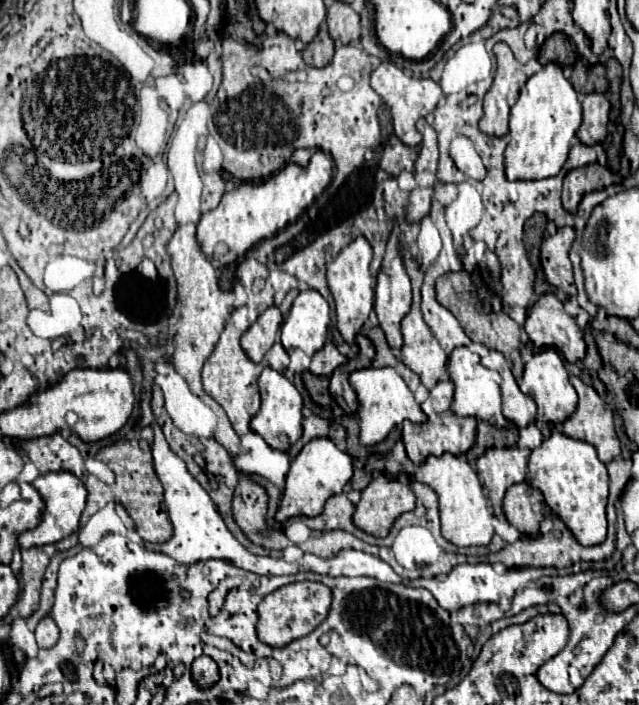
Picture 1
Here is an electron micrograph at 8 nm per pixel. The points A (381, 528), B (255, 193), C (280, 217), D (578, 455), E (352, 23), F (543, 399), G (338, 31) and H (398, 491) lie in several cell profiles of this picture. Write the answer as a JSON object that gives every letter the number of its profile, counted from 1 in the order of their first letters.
{"A":1,"B":2,"C":2,"D":3,"E":4,"F":5,"G":4,"H":1}

